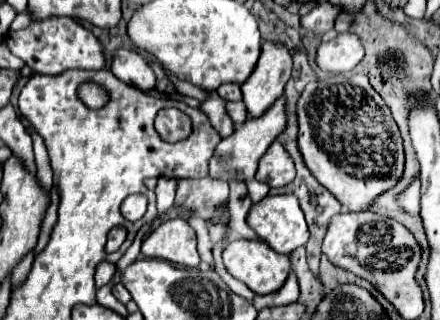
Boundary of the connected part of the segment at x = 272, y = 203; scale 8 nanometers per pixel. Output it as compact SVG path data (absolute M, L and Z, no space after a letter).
M266 195L252 207L252 211L248 211L248 225L256 231L258 239L266 241L274 251L284 255L292 253L296 247L306 245L308 241L308 227L296 195Z

